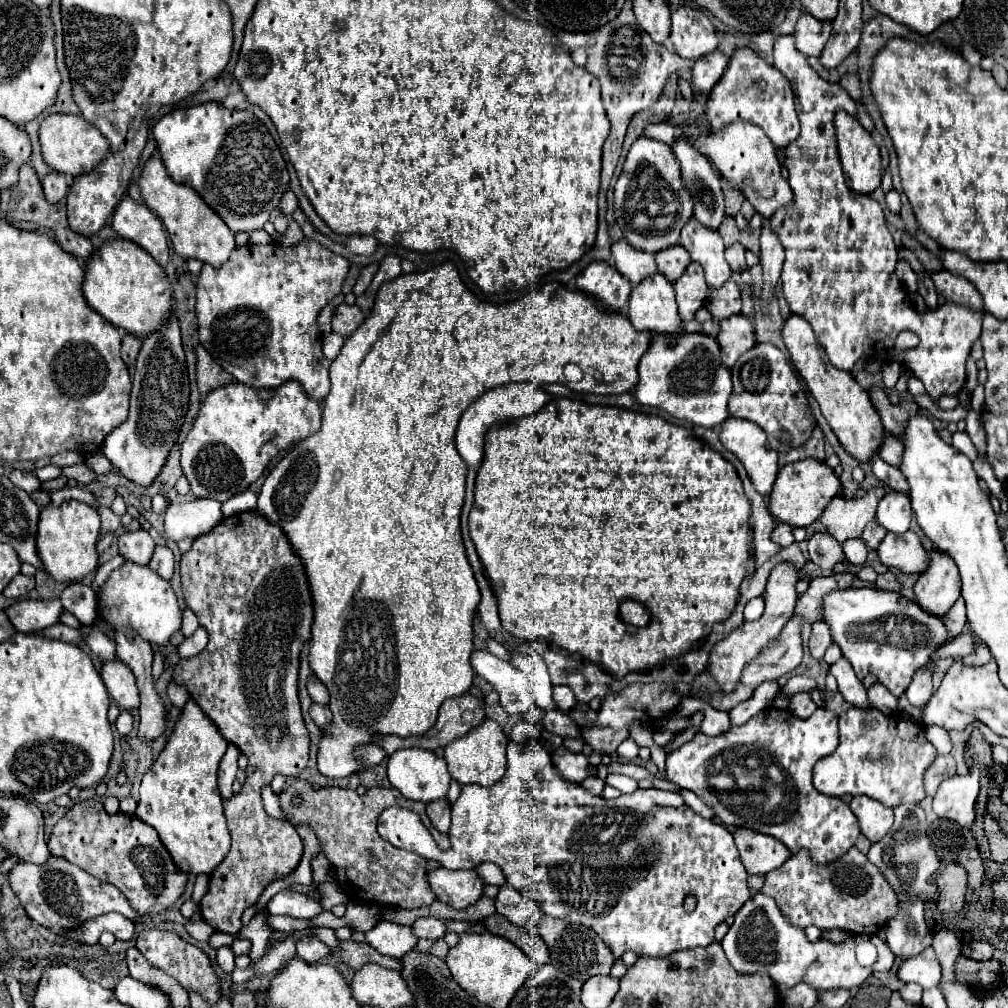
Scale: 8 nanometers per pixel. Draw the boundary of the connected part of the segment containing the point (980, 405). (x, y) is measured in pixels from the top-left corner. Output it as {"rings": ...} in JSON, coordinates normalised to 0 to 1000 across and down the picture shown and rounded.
{"rings":[[[971,381],[963,392],[964,405],[973,410],[974,406],[976,406],[977,399],[976,397],[977,397],[976,382]]]}

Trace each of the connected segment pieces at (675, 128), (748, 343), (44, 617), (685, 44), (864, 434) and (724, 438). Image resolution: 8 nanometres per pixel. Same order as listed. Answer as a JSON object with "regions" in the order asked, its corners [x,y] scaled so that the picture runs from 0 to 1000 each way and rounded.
{"regions":[[[[643,122],[639,126],[639,136],[657,140],[661,144],[667,144],[671,136],[681,136],[690,144],[694,152],[700,152],[700,156],[708,162],[712,172],[720,176],[730,188],[738,191],[738,195],[748,203],[748,207],[756,215],[766,215],[774,205],[782,205],[788,201],[786,186],[782,178],[774,174],[774,160],[770,156],[768,144],[758,136],[756,128],[750,128],[750,124],[742,122],[730,122],[718,126],[714,132],[698,130],[692,124],[667,124],[667,122]]],[[[726,313],[714,320],[714,330],[710,336],[718,350],[718,362],[726,364],[734,352],[750,342],[748,320],[742,313]]],[[[22,594],[6,604],[12,620],[20,628],[40,628],[50,620],[56,620],[62,610],[60,594]]],[[[677,5],[667,13],[665,41],[675,57],[690,59],[710,49],[712,33],[706,21],[694,9]]],[[[786,311],[778,318],[776,336],[786,354],[788,364],[792,366],[796,378],[802,382],[804,390],[812,398],[815,412],[819,414],[821,422],[829,430],[835,443],[851,457],[861,457],[863,453],[867,453],[869,441],[873,441],[873,426],[877,424],[871,410],[865,406],[865,398],[861,390],[847,378],[847,374],[841,368],[829,366],[821,358],[821,354],[817,354],[817,346],[813,346],[813,340],[810,338],[810,334],[806,334],[806,324],[802,322],[802,318],[798,318],[798,314]]],[[[722,414],[714,424],[714,438],[736,457],[748,485],[762,491],[772,471],[772,449],[762,445],[758,428],[746,418]]]]}

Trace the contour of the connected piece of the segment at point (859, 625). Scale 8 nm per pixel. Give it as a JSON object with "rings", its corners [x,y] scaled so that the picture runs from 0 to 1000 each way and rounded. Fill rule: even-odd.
{"rings":[[[845,582],[839,586],[821,588],[821,592],[817,592],[817,616],[821,616],[821,620],[825,620],[827,638],[831,638],[835,642],[835,650],[845,658],[849,672],[857,674],[859,670],[867,670],[871,674],[871,678],[875,678],[885,689],[893,691],[899,686],[899,682],[903,680],[907,666],[917,662],[923,656],[923,650],[921,650],[923,646],[901,646],[903,644],[901,632],[897,632],[893,636],[893,630],[897,628],[897,618],[895,618],[897,612],[883,612],[883,610],[903,610],[907,616],[921,620],[921,632],[923,632],[921,640],[925,644],[929,644],[929,640],[937,640],[942,636],[940,624],[937,620],[937,612],[919,608],[913,600],[909,600],[909,596],[901,596],[901,602],[899,602],[899,592],[893,586],[877,586],[871,582],[855,582],[855,584]],[[873,612],[881,612],[879,622],[881,622],[881,638],[883,640],[869,636],[869,632],[865,632],[865,628],[861,628],[861,624],[865,624],[865,620],[869,620],[869,616],[873,616]]]}

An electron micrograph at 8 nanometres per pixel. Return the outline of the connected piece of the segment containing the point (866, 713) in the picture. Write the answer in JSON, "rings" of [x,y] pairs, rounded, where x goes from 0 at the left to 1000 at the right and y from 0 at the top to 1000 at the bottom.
{"rings":[[[845,701],[833,707],[831,723],[833,723],[833,737],[829,745],[815,751],[808,761],[808,781],[813,787],[825,789],[825,791],[835,791],[839,787],[859,789],[859,791],[871,793],[873,797],[881,801],[889,801],[895,797],[911,797],[913,793],[917,793],[915,771],[917,771],[919,761],[927,755],[929,743],[919,733],[919,721],[915,717],[907,717],[889,709],[877,709],[871,703]]]}

